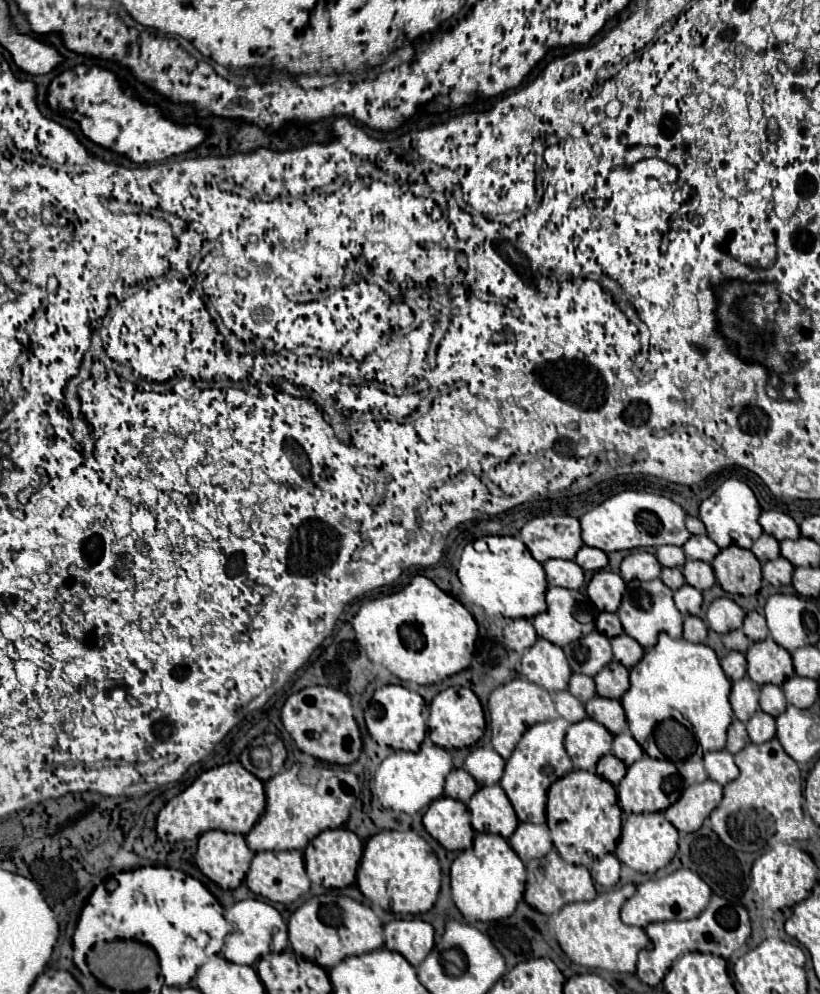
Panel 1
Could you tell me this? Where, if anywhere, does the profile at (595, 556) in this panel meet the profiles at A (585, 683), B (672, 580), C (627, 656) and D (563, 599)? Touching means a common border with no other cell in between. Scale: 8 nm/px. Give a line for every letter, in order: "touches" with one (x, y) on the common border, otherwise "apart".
A: apart
B: apart
C: apart
D: apart

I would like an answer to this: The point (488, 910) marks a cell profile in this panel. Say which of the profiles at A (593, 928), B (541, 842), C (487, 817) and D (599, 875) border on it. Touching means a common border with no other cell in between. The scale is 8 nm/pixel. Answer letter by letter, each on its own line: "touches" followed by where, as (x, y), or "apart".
A: apart
B: touches (515, 852)
C: touches (493, 833)
D: apart

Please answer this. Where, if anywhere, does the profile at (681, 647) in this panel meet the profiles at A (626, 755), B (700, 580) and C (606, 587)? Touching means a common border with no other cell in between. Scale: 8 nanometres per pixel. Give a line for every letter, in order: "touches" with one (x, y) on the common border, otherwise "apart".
A: touches (637, 741)
B: apart
C: apart

